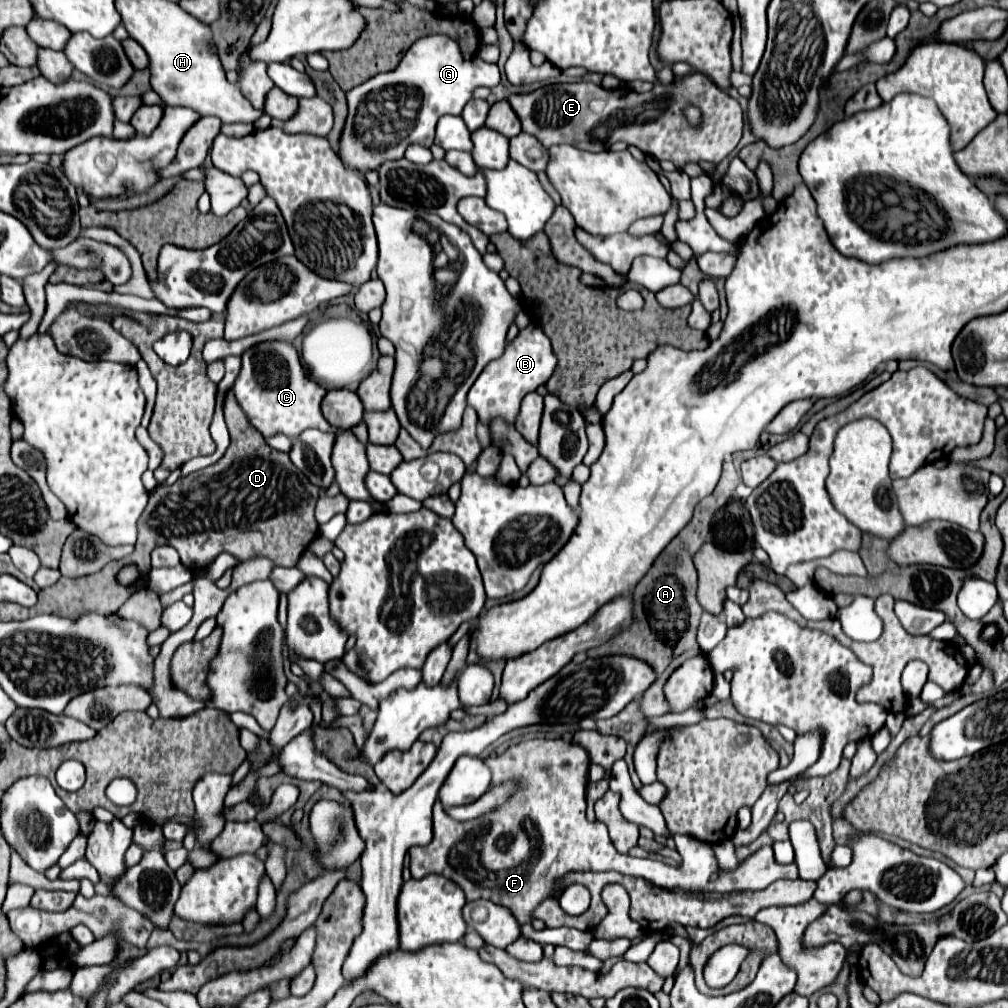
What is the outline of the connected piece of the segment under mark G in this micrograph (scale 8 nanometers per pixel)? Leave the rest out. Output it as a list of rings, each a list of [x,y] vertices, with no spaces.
[[[445,35],[417,39],[397,69],[379,73],[347,91],[347,119],[339,137],[341,163],[347,169],[379,169],[385,161],[401,159],[407,145],[433,145],[435,125],[441,115],[461,115],[475,87],[495,87],[501,79],[499,67],[479,57],[463,59],[459,45]]]

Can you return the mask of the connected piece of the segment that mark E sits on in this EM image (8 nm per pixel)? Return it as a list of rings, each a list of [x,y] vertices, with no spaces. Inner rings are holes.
[[[691,73],[683,79],[671,81],[669,85],[657,83],[649,93],[637,93],[629,87],[609,91],[603,89],[601,85],[579,81],[579,83],[551,83],[531,93],[509,95],[507,101],[521,119],[523,131],[535,135],[547,149],[551,145],[567,143],[583,151],[605,151],[609,149],[611,143],[625,141],[627,145],[639,147],[643,153],[655,155],[659,161],[663,159],[673,161],[677,169],[683,169],[687,161],[721,163],[721,159],[727,157],[737,147],[743,133],[743,109],[737,103],[737,99],[721,91],[707,75],[701,73]],[[685,105],[697,105],[697,109],[701,109],[701,129],[693,129],[693,125],[685,121]]]

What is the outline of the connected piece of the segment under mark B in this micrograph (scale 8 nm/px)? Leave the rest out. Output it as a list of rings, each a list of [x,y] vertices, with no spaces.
[[[527,325],[517,333],[513,341],[507,343],[503,355],[483,369],[483,373],[477,377],[477,381],[467,393],[467,403],[477,411],[479,419],[485,425],[489,425],[489,419],[499,415],[509,423],[515,423],[515,415],[519,411],[519,403],[525,397],[525,393],[535,391],[539,385],[545,385],[555,365],[557,357],[551,351],[549,337],[543,333],[539,325]]]

